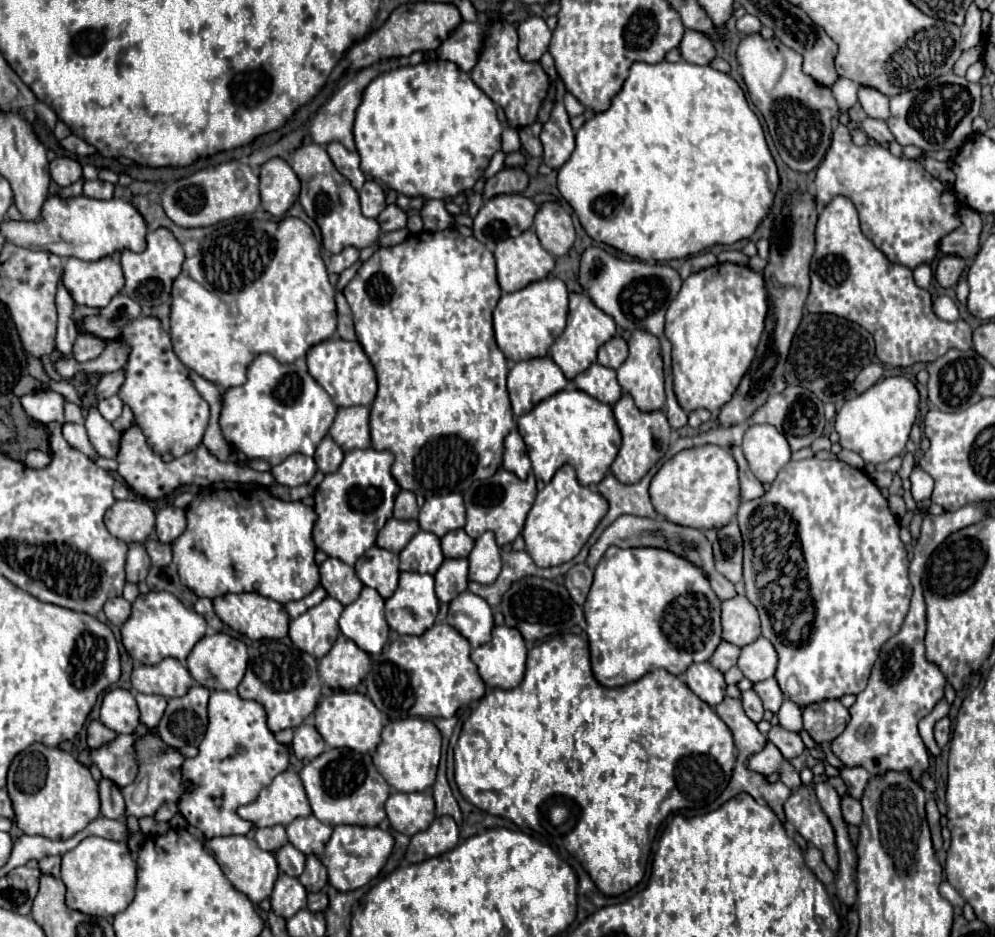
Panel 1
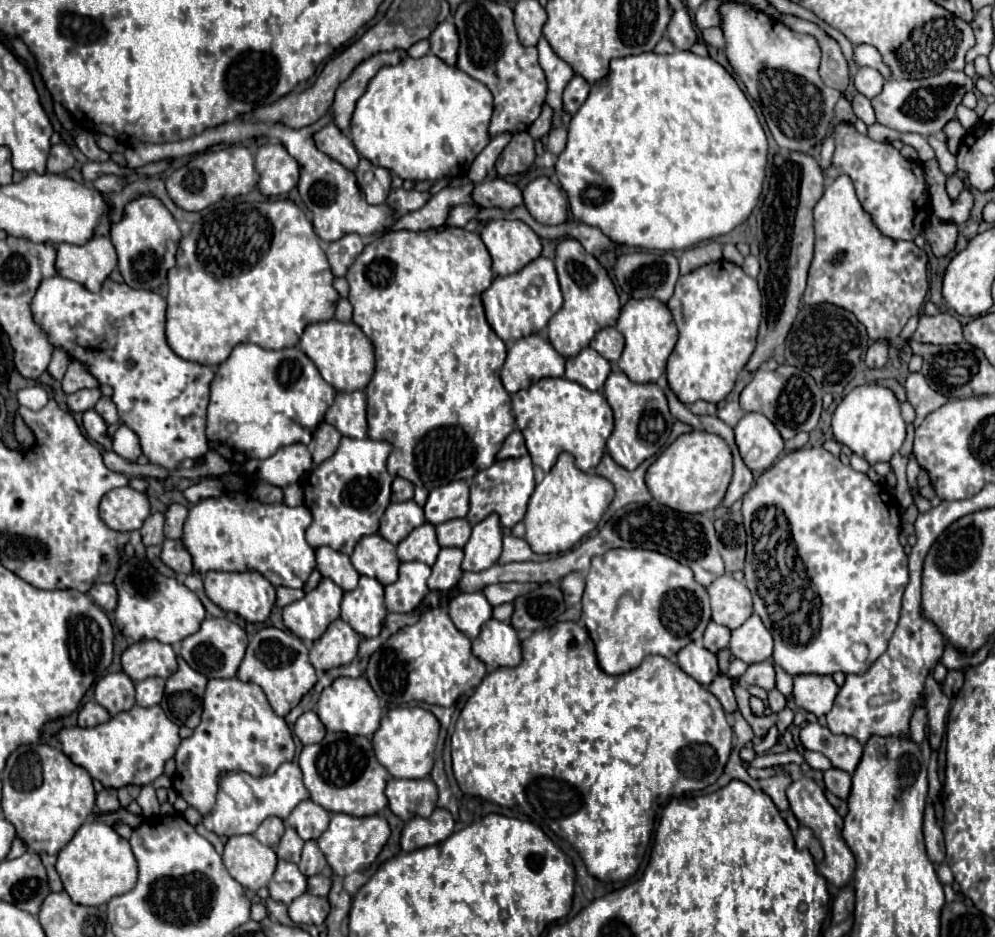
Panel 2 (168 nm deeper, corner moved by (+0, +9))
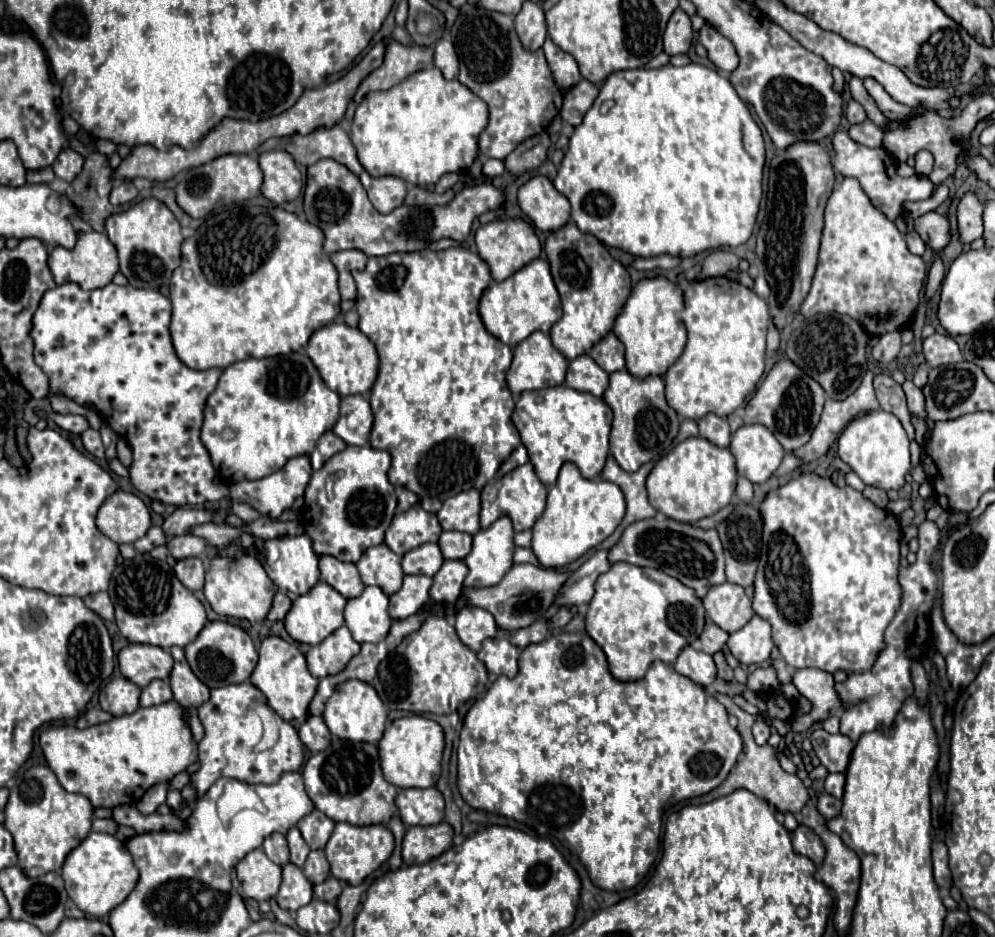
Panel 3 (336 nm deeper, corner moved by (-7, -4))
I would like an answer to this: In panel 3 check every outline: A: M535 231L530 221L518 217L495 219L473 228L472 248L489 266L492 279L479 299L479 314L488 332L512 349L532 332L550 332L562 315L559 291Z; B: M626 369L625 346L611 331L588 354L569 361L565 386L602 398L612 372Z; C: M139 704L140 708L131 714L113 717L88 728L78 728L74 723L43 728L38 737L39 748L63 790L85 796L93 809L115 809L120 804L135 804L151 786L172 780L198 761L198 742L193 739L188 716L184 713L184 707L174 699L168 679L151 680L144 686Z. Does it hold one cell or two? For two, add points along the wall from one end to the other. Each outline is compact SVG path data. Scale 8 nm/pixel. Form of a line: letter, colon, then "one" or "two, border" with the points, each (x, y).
A: two, border (542, 256), (536, 256), (531, 259), (506, 278), (492, 281)
B: two, border (587, 354), (598, 364), (608, 374)
C: two, border (174, 699), (157, 704), (140, 707)

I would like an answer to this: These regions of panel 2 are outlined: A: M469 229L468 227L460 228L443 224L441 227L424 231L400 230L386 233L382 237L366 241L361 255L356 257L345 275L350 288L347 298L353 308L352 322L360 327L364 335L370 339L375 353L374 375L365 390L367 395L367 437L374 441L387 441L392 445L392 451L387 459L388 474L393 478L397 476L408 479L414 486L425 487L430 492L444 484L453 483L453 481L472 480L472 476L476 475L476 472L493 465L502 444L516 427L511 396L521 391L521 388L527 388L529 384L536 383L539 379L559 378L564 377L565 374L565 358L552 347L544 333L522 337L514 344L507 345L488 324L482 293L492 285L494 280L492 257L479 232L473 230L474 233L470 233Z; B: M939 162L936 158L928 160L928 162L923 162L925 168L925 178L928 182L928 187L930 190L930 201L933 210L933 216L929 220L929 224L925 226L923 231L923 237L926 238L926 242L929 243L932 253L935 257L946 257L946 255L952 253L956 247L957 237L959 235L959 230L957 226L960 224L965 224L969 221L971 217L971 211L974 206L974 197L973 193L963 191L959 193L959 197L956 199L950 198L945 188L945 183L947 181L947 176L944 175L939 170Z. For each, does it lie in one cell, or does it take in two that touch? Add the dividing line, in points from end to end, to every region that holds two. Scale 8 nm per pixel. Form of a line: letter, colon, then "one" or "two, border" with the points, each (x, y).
A: two, border (508, 345), (499, 377), (503, 386), (511, 395)
B: two, border (934, 214), (942, 222), (951, 222), (957, 225)

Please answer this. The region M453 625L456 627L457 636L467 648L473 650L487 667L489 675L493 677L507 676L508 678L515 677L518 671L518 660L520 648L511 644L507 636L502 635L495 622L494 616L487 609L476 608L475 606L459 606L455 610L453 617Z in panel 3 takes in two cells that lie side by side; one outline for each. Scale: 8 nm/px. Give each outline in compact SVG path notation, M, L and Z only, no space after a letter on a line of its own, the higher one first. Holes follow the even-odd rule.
M459 606L455 610L453 625L461 642L475 653L479 652L486 638L500 634L494 616L487 609L475 606Z
M498 634L492 638L486 638L482 642L481 649L476 652L479 660L487 667L489 675L493 677L515 677L518 671L520 648L511 644L507 636Z

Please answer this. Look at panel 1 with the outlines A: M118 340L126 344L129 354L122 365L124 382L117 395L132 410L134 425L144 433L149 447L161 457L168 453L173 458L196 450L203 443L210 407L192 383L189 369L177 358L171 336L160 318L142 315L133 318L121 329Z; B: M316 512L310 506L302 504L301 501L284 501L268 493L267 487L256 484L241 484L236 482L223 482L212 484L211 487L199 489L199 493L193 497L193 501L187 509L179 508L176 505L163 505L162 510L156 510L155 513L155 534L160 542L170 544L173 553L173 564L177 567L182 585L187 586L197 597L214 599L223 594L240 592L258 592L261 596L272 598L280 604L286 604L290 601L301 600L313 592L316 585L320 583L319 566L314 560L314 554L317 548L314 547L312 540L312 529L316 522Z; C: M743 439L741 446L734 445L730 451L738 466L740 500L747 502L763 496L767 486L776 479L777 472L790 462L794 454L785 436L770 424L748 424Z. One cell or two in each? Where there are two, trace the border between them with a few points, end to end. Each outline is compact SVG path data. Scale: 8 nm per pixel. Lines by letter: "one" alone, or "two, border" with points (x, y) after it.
A: one
B: two, border (187, 509), (185, 511), (186, 527), (171, 545)
C: two, border (741, 446), (749, 469), (766, 486)

